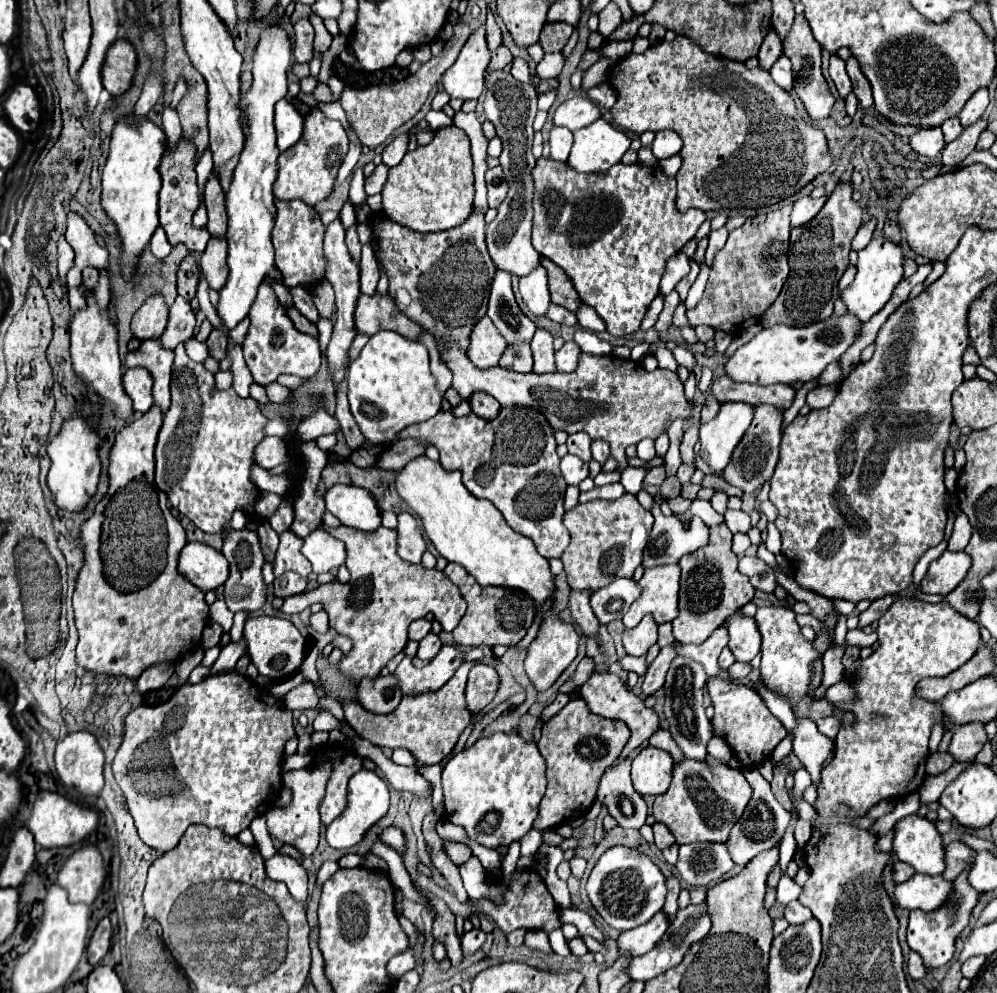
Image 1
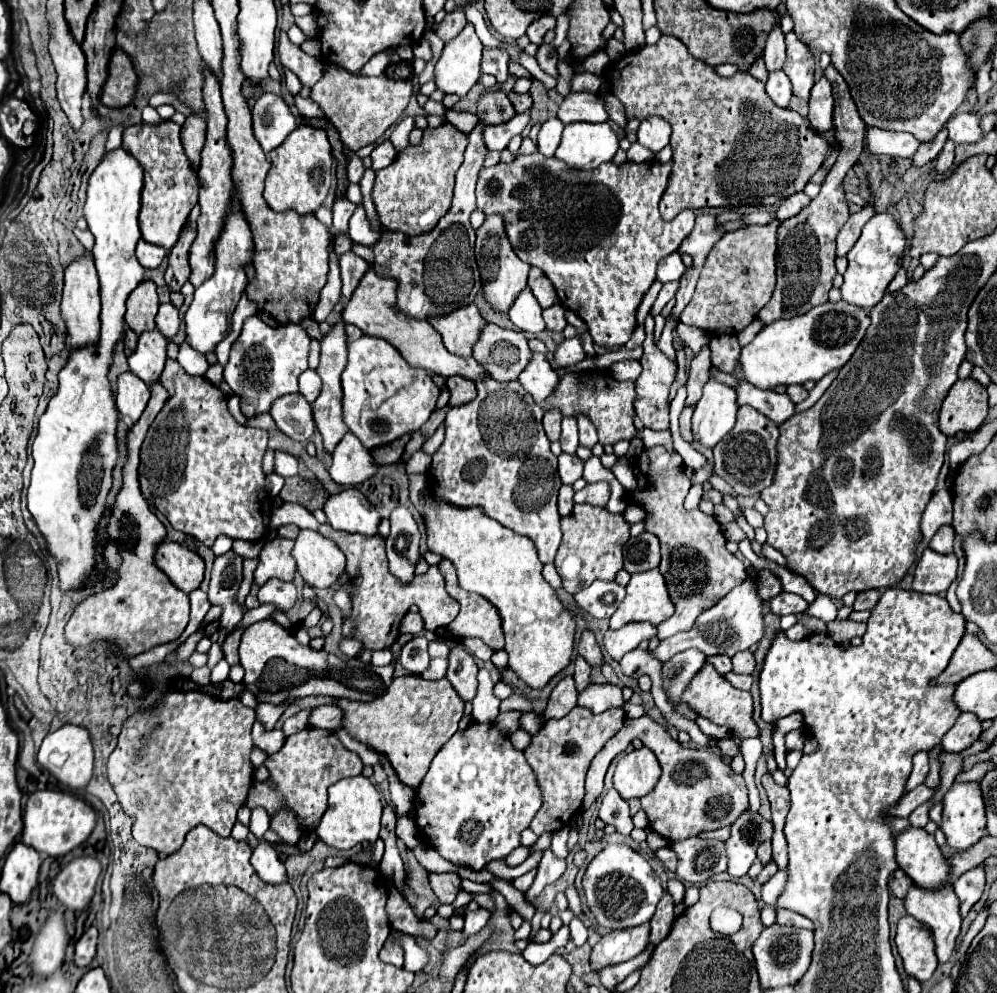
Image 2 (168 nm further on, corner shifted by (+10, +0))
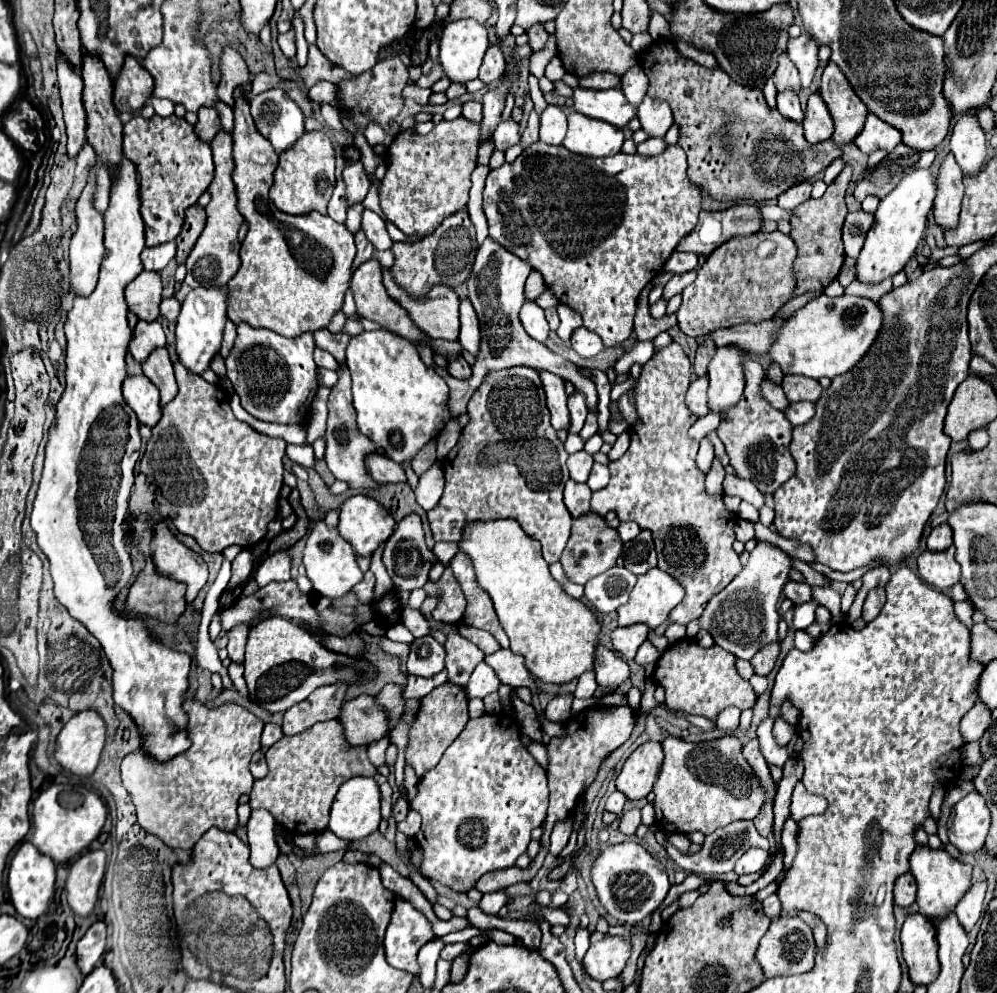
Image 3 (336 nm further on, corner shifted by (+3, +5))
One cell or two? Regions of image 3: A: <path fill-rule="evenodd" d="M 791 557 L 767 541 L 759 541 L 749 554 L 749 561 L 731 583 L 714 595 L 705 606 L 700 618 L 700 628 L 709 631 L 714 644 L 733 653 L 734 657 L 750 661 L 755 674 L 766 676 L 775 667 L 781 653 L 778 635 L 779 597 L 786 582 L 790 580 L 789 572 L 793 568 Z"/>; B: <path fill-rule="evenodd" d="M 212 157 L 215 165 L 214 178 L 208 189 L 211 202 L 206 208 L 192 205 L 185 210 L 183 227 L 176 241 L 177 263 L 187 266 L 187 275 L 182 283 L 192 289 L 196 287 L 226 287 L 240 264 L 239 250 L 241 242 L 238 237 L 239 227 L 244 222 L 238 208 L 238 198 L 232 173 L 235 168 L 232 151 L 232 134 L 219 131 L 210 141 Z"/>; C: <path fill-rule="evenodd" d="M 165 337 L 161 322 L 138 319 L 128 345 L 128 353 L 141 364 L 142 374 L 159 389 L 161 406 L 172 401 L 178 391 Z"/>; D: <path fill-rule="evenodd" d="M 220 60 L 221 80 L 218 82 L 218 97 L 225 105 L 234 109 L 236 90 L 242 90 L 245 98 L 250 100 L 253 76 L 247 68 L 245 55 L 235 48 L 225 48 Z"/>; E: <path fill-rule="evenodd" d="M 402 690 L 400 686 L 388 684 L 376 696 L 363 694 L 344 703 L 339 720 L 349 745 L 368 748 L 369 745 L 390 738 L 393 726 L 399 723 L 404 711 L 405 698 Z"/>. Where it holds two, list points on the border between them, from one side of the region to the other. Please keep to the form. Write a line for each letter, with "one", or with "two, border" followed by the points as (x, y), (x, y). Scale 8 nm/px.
A: two, border (779, 642), (766, 644), (750, 660)
B: two, border (205, 208), (205, 224), (188, 253), (184, 264)
C: two, border (164, 347), (155, 348), (144, 359), (143, 364)
D: one
E: two, border (376, 696), (375, 699), (388, 712), (388, 718), (392, 726)

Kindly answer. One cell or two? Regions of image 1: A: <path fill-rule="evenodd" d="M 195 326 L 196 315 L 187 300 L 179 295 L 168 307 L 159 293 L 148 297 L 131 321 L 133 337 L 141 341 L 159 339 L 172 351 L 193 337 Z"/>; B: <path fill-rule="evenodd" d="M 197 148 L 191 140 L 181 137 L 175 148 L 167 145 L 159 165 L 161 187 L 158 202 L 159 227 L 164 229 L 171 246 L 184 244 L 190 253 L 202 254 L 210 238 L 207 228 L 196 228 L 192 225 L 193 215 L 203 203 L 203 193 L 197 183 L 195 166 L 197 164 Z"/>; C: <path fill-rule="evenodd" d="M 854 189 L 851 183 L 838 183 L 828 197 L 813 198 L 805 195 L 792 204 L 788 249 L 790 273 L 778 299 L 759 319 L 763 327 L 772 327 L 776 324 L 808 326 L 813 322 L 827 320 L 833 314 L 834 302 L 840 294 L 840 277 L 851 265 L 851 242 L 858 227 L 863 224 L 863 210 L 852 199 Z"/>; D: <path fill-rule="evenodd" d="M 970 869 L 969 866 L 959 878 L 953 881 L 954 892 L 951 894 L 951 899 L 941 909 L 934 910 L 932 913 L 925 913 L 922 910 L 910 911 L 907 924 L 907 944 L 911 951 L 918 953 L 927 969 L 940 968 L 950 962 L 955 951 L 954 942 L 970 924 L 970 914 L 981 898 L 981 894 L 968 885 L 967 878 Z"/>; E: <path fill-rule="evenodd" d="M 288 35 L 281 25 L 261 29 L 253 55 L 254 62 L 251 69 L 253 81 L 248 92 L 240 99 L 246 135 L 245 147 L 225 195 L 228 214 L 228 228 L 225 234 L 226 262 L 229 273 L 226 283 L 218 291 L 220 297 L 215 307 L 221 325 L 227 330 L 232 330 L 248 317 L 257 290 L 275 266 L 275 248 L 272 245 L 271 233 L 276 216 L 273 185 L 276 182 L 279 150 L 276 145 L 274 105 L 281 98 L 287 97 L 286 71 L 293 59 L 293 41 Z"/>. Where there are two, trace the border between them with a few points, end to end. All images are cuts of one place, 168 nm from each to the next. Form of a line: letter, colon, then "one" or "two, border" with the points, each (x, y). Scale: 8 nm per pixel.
A: two, border (169, 307), (168, 319), (159, 338)
B: one
C: two, border (826, 197), (822, 207), (809, 221), (791, 227)
D: one
E: one

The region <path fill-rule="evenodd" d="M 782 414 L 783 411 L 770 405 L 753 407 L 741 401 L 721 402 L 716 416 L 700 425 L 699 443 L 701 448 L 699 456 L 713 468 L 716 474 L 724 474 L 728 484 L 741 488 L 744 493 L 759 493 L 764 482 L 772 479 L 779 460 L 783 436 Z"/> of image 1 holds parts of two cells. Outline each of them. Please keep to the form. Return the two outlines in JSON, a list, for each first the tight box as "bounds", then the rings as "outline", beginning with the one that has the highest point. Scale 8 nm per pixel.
[{"bounds":[699,401,754,474],"outline":[[[741,401],[721,402],[716,416],[700,425],[699,456],[716,474],[724,474],[732,452],[752,423],[754,407]]]},{"bounds":[724,405,783,493],"outline":[[[770,405],[754,407],[752,423],[732,452],[730,462],[724,468],[724,477],[728,484],[741,488],[744,493],[759,493],[764,482],[772,479],[779,460],[783,436],[782,414],[783,411]]]}]

